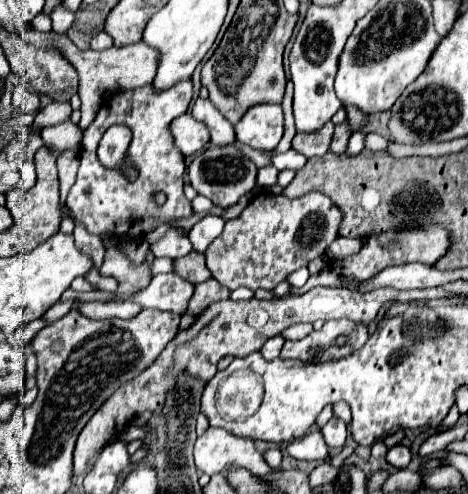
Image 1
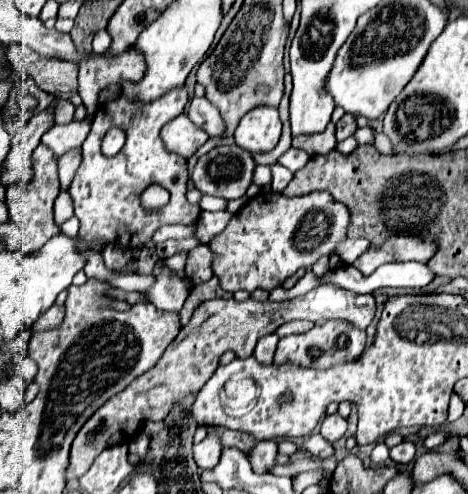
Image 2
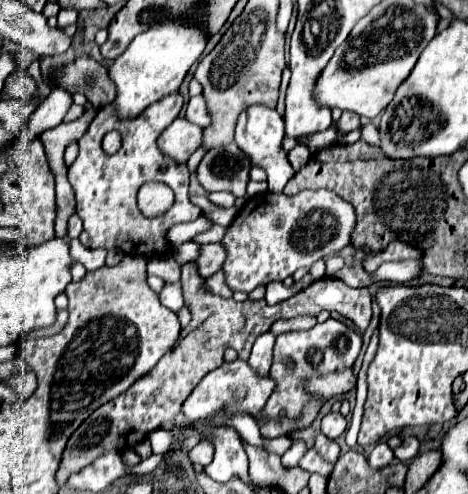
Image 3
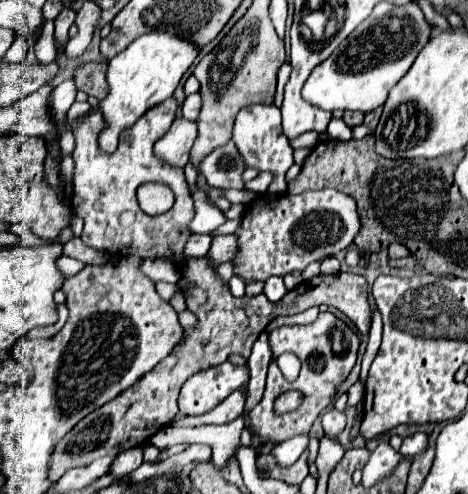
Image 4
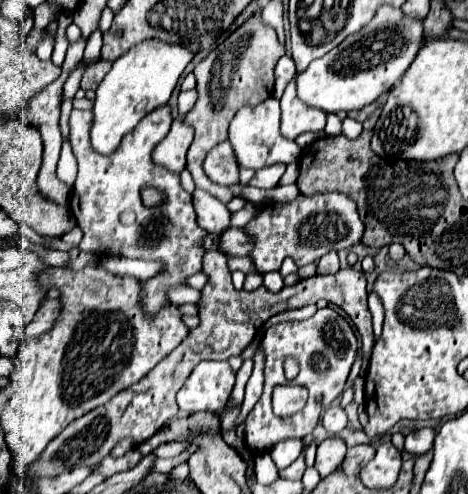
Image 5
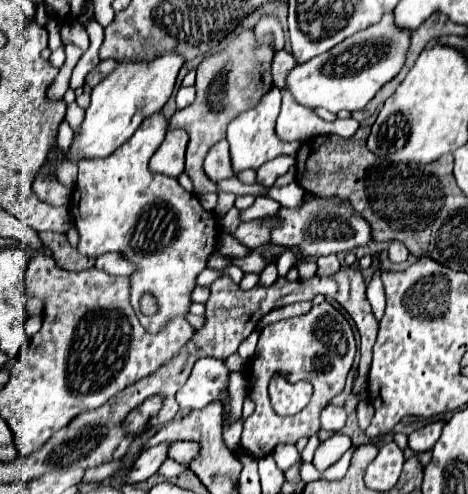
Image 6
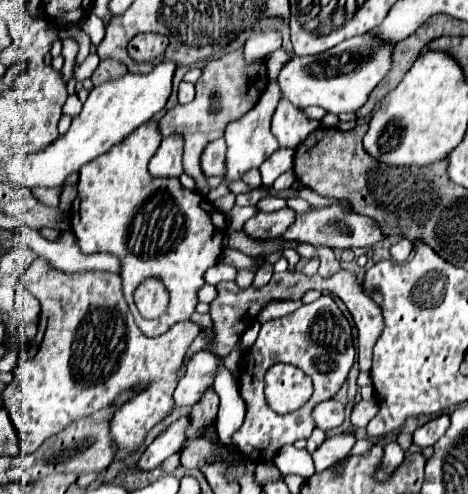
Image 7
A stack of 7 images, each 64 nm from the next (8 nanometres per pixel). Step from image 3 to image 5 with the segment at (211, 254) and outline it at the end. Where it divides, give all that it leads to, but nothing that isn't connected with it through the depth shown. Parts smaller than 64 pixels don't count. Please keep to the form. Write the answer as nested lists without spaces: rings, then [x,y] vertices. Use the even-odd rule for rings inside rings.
[[[242,228],[224,230],[220,234],[218,252],[226,256],[248,256],[248,240],[244,240],[244,230]]]

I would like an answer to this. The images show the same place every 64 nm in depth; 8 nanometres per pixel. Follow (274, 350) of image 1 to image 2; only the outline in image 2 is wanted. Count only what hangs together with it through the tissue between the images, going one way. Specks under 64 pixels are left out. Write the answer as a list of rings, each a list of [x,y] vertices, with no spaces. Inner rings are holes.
[[[272,334],[272,336],[264,336],[264,338],[260,338],[260,344],[256,346],[256,352],[254,352],[254,356],[256,356],[256,360],[260,360],[262,364],[272,364],[272,360],[274,360],[274,352],[276,352],[276,344],[278,344],[278,336],[276,334]]]

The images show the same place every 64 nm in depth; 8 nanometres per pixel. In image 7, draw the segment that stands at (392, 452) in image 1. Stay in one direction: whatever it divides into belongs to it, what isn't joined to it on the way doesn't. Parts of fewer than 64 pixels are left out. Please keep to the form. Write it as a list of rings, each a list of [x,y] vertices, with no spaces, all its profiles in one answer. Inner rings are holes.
[[[438,416],[434,420],[430,420],[428,424],[420,426],[414,434],[412,434],[412,442],[418,448],[426,448],[426,446],[434,446],[436,440],[446,432],[448,428],[448,416]]]

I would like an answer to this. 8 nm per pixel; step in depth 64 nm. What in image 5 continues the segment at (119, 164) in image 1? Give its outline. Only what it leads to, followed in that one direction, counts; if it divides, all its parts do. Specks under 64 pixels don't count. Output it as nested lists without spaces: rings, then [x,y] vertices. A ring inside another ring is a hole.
[[[142,40],[114,60],[110,72],[104,76],[100,90],[96,90],[94,102],[94,124],[92,124],[92,146],[100,154],[112,154],[122,136],[132,132],[132,128],[152,110],[166,104],[172,96],[172,90],[178,84],[180,74],[194,58],[188,48],[180,44],[168,44],[164,40]]]

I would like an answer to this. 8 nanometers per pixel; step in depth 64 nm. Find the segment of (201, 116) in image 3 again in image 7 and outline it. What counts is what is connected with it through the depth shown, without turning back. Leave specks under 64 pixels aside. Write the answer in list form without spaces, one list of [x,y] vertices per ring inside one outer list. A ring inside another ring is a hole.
[[[182,82],[180,88],[178,88],[178,102],[180,104],[188,104],[194,100],[194,84],[188,84],[188,82]]]

